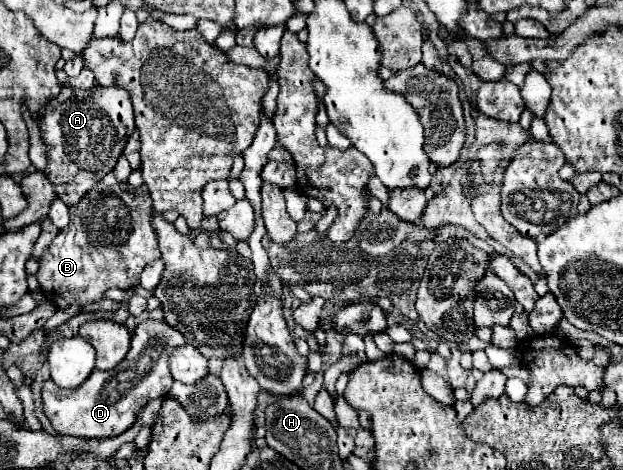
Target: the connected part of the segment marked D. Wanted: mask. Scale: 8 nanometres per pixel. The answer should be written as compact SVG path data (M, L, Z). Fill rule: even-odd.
M146 319L136 325L130 351L114 369L94 369L94 373L76 389L62 389L52 379L48 379L42 387L42 403L54 431L90 439L106 439L124 433L136 419L136 413L148 401L170 391L174 379L168 369L168 359L170 353L180 345L186 345L186 339L176 327L168 325L166 321Z

